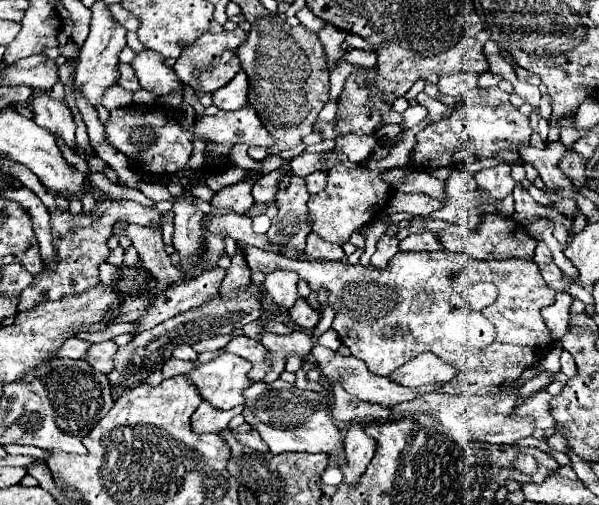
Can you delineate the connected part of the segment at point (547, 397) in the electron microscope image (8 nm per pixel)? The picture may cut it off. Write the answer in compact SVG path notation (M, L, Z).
M543 389L543 391L539 391L537 395L527 397L525 401L521 401L521 403L513 409L513 413L515 413L515 415L531 415L531 417L535 417L535 425L537 425L539 429L547 429L547 427L551 427L553 421L555 421L553 415L551 415L551 405L549 405L551 399L553 399L553 395Z

